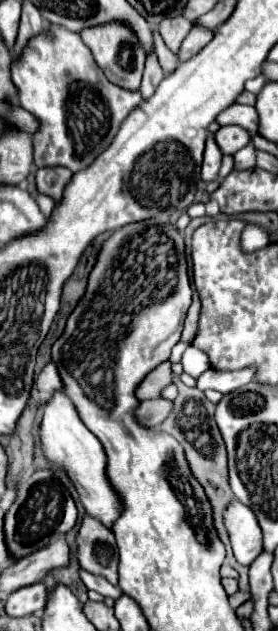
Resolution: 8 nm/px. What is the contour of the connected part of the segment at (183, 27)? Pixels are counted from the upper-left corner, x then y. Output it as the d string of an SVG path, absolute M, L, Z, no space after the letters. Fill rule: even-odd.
M177 16L177 18L163 18L159 24L159 32L167 44L167 48L173 54L179 54L181 42L185 40L185 36L189 34L189 30L193 28L193 24L187 22L187 18Z

